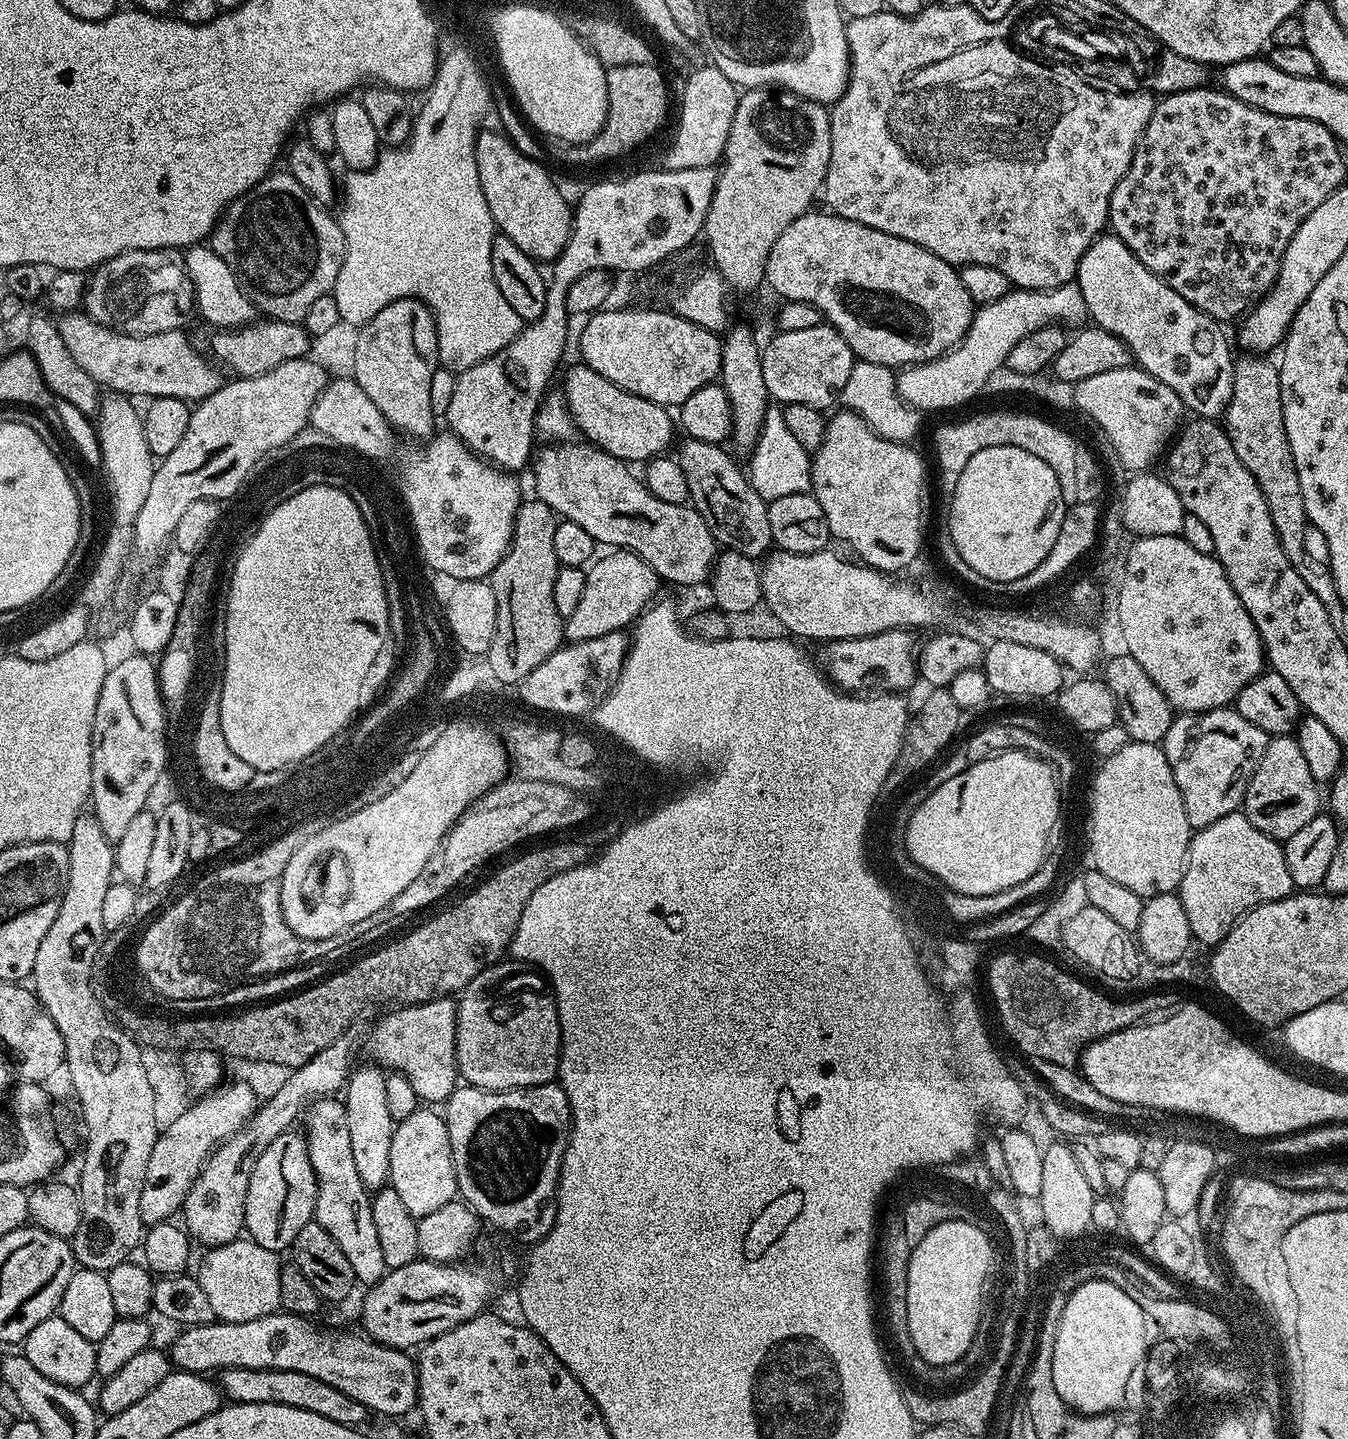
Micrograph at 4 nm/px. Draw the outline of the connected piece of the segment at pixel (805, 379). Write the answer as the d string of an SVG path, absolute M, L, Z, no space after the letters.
M822 322L818 326L810 326L810 330L777 331L776 337L762 348L762 378L766 378L766 390L773 401L785 404L801 404L814 406L821 410L828 410L840 399L840 392L846 386L846 378L850 378L850 370L854 357L850 346L838 334L835 328Z

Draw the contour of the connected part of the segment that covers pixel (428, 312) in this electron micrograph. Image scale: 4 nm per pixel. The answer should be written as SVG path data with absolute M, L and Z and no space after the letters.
M419 298L390 300L359 331L351 379L366 390L366 398L382 410L386 422L397 433L431 437L434 417L430 406L430 378L434 378L438 366L438 336L433 309Z

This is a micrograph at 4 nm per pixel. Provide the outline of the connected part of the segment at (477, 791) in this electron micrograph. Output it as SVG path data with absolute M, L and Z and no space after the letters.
M487 723L481 727L470 726L469 728L462 727L461 729L449 730L442 737L442 740L442 746L436 748L435 752L424 755L423 765L416 764L413 766L410 774L407 774L406 778L398 786L394 786L384 797L370 802L364 809L360 809L340 821L334 821L332 825L326 826L325 829L318 831L313 836L308 836L306 842L303 842L302 846L298 846L298 850L294 850L294 858L290 858L290 862L286 862L286 870L282 874L282 882L280 883L282 914L286 918L285 929L293 931L296 936L301 936L307 940L332 940L336 938L339 932L344 932L347 928L355 929L363 920L379 917L381 910L406 886L409 886L414 878L418 877L419 871L426 866L426 862L430 861L431 856L439 850L449 830L454 827L467 808L509 775L509 749L501 737L499 740L491 732L491 727Z

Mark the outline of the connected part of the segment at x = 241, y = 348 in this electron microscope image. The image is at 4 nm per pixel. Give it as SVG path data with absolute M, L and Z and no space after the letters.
M264 318L235 330L217 331L215 335L212 340L211 359L225 373L232 372L228 374L236 378L266 374L274 370L274 366L282 366L282 362L302 360L309 355L310 337L303 323Z

